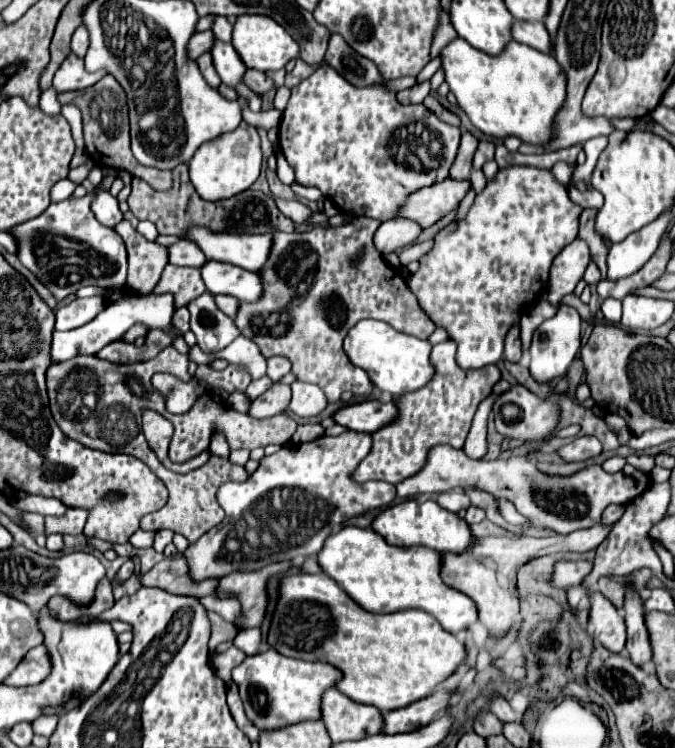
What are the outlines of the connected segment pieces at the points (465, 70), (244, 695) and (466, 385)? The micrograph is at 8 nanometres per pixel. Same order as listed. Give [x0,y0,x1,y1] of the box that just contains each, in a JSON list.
[[439,37,565,145],[233,649,339,731],[351,339,501,485]]

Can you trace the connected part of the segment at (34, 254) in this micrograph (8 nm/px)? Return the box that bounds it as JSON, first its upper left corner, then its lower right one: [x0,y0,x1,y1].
[9,193,127,301]

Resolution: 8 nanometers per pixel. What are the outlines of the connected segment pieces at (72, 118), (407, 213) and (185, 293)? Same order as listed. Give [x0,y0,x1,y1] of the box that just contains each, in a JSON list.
[[61,103,83,147],[395,179,469,229],[153,265,205,309]]

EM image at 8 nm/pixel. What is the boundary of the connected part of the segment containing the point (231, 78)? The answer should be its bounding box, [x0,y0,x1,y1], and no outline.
[209,39,261,111]

